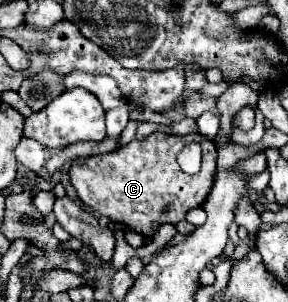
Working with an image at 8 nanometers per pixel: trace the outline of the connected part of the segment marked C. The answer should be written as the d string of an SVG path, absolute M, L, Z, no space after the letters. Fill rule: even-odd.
M153 133L141 141L135 139L113 153L75 159L69 169L71 183L87 207L145 237L151 237L161 223L177 223L189 209L203 205L213 187L215 173L217 147L211 139L199 133L183 137ZM193 141L197 141L203 149L203 165L197 175L187 175L177 165L177 153Z

